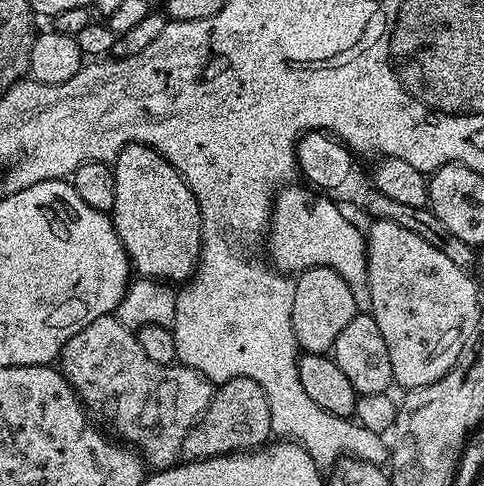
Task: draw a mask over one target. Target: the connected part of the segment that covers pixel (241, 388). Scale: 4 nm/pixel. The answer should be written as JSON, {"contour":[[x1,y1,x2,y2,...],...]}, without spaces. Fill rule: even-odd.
{"contour":[[231,378,215,387,212,402,186,436,182,454,185,459,195,460,247,452,253,447,265,445,271,434,270,404,266,404,266,392,262,392,262,388,254,380]]}

